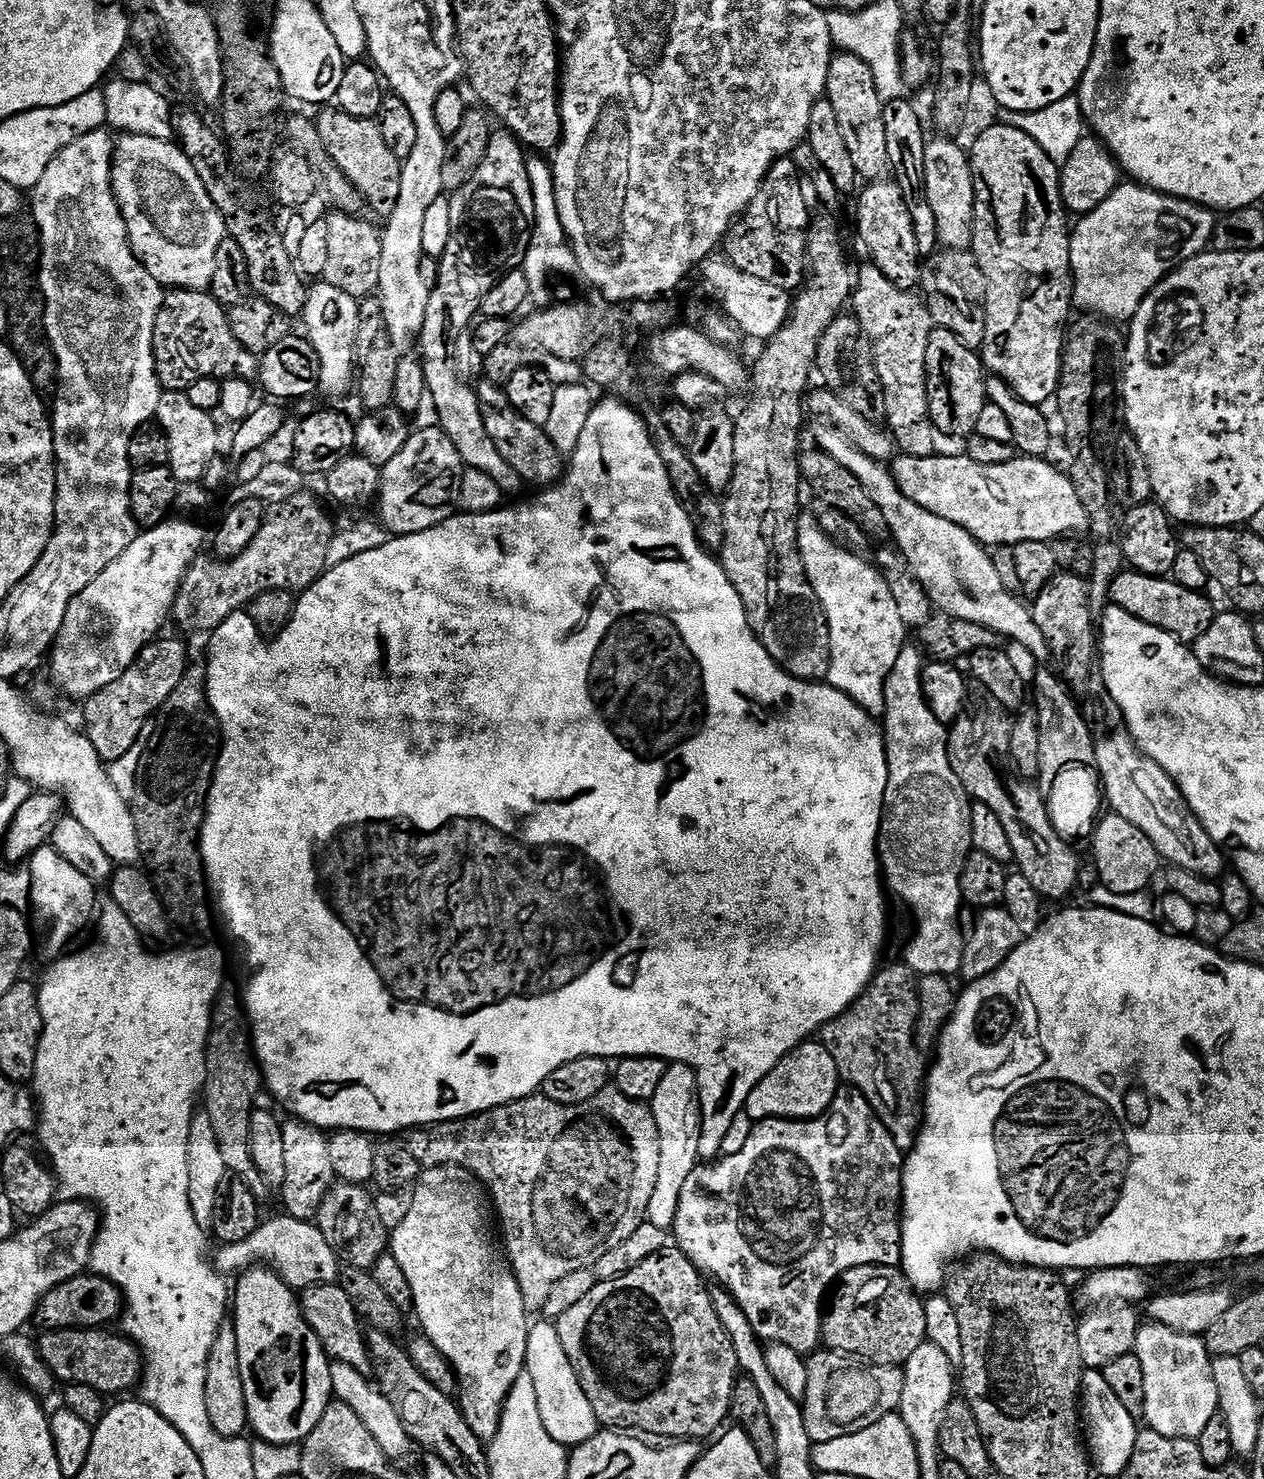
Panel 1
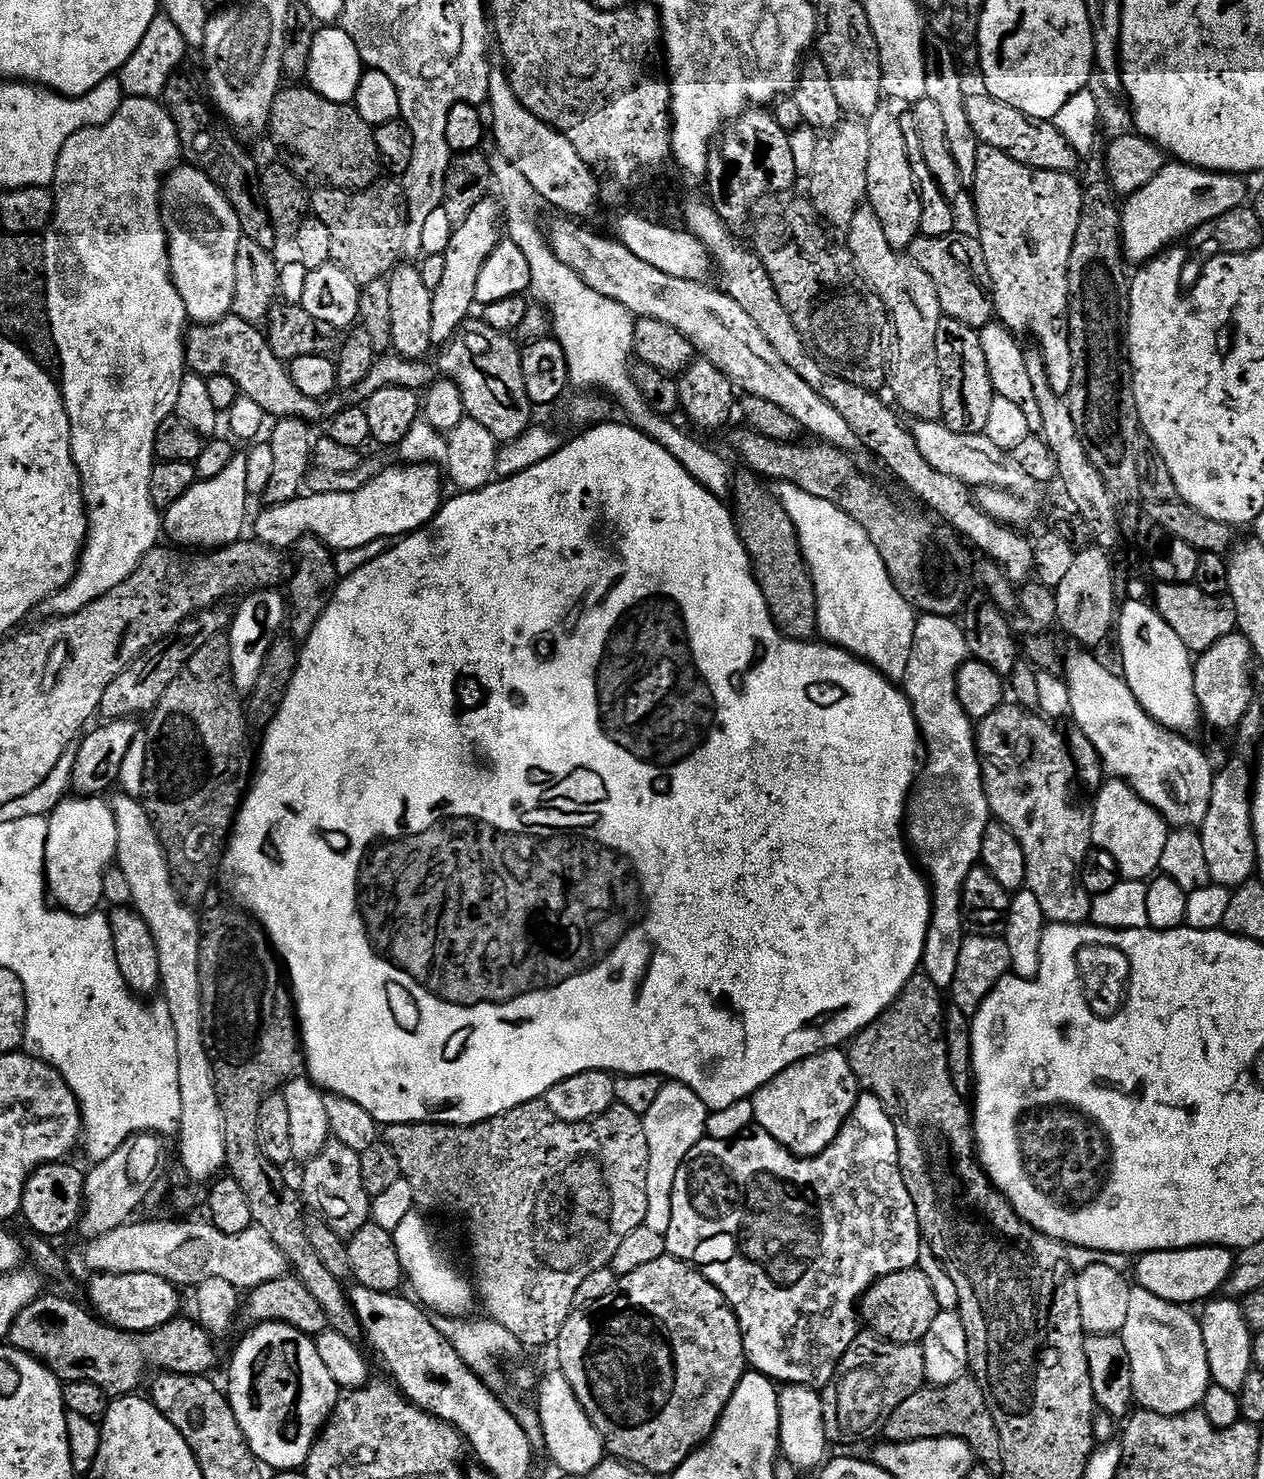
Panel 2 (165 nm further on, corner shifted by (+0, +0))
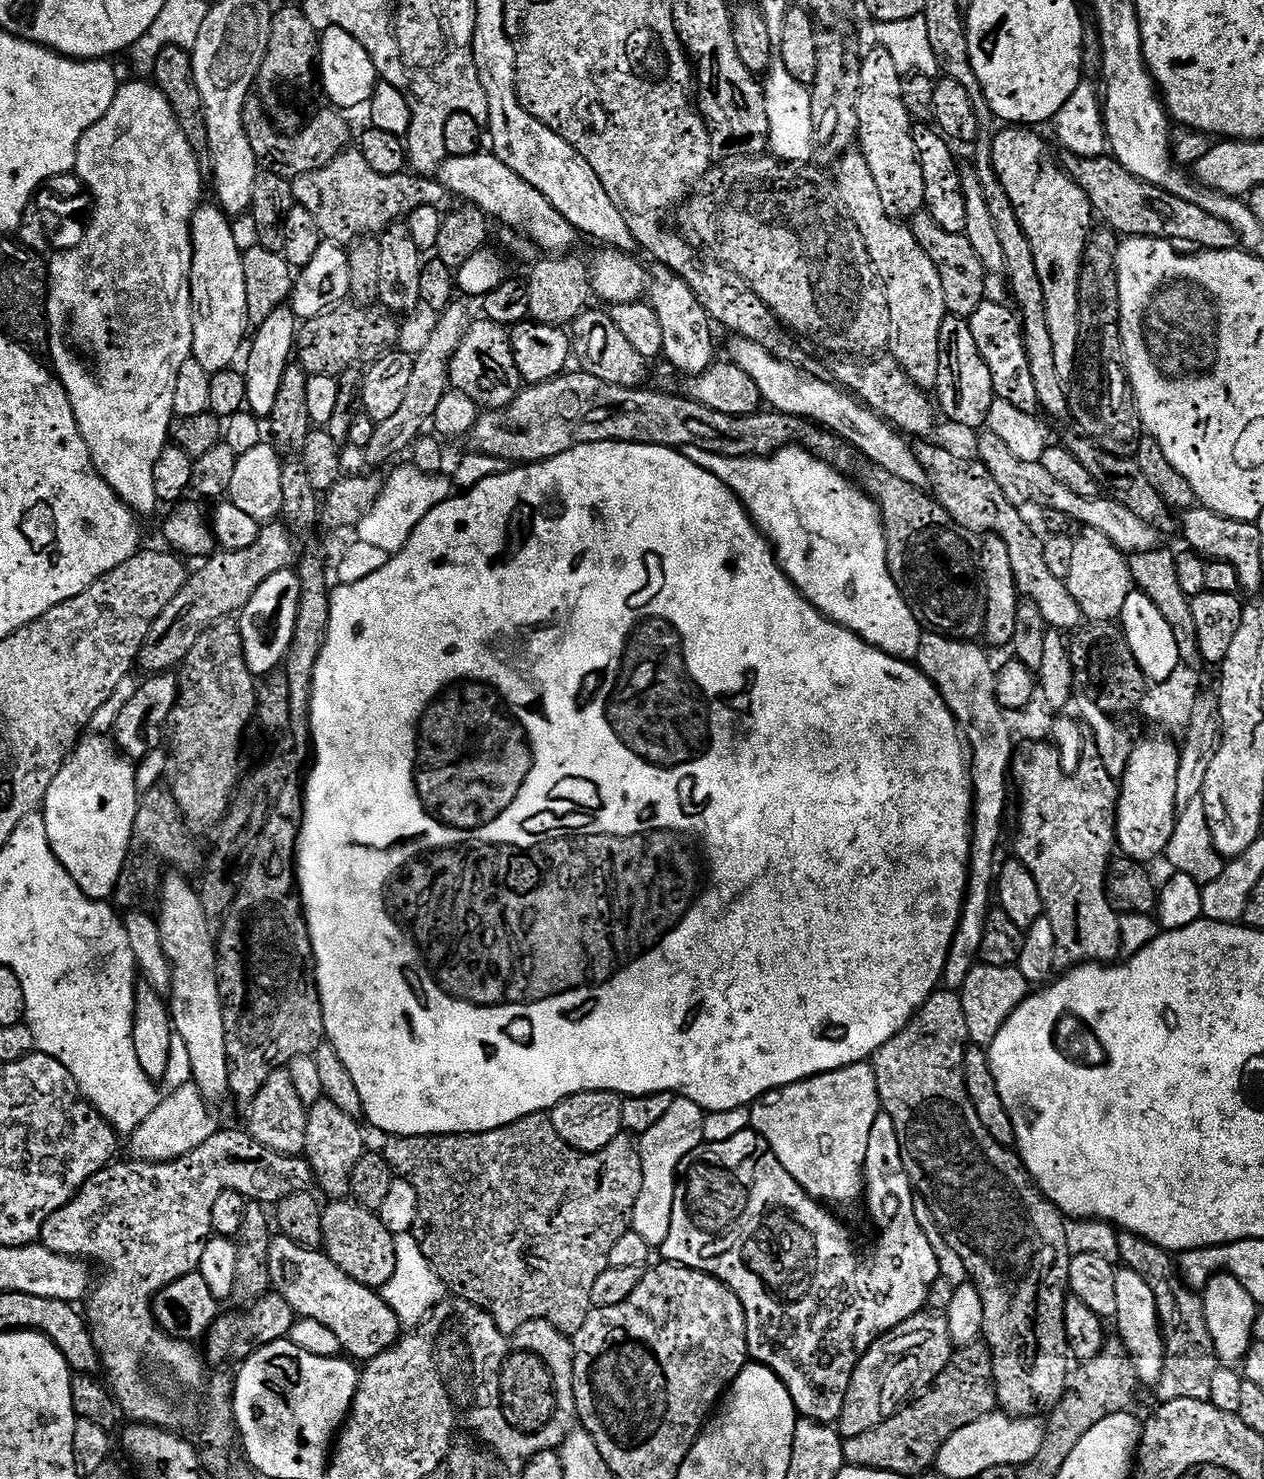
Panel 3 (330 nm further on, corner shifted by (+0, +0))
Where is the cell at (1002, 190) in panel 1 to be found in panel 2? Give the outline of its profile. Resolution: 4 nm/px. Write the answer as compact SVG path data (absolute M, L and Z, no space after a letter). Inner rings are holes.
M981 144L976 162L976 177L970 181L970 188L972 188L973 194L976 195L976 224L980 227L980 252L984 255L984 264L988 267L989 278L992 279L990 299L994 305L995 319L1013 334L1029 332L1030 335L1036 336L1037 342L1040 343L1038 351L1044 357L1046 374L1054 394L1067 397L1070 390L1070 382L1074 378L1070 342L1068 341L1068 263L1070 262L1070 254L1074 246L1074 234L1078 230L1078 218L1082 210L1084 190L1081 181L1070 172L1051 172L1050 170L1038 170L1030 166L1022 166L1022 162L1014 162L1014 158L1010 158L1002 150L994 150L990 146Z

